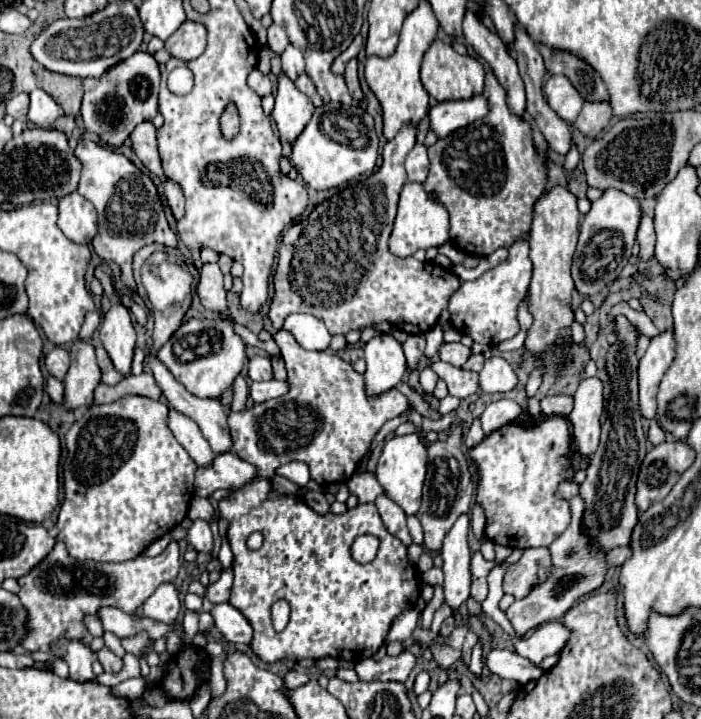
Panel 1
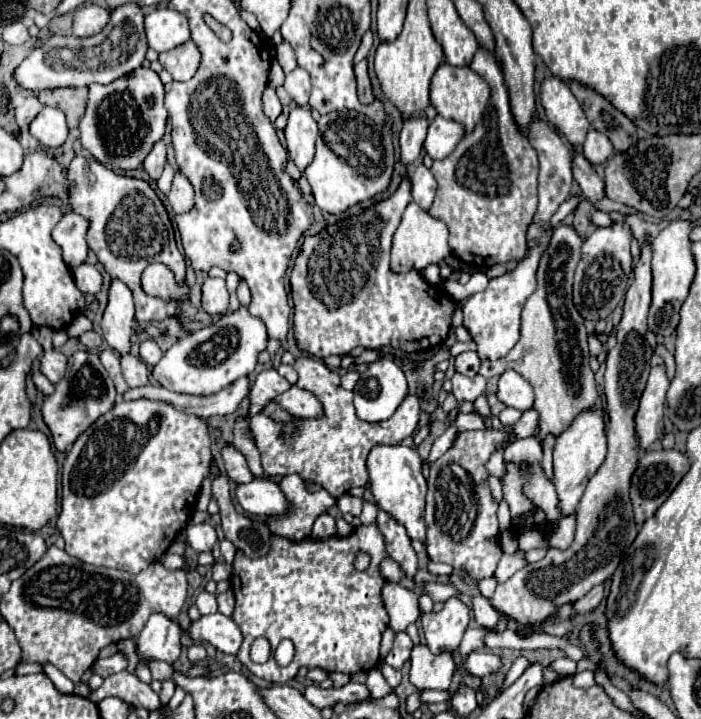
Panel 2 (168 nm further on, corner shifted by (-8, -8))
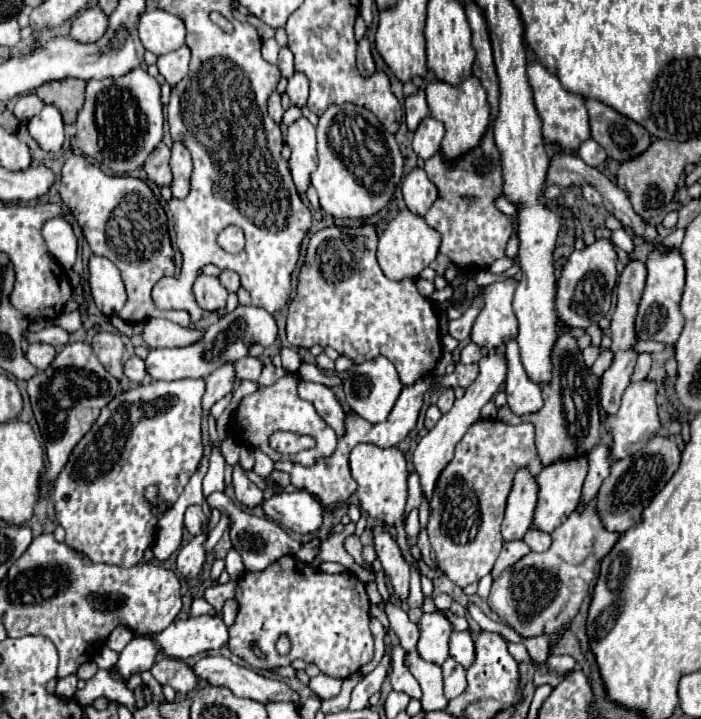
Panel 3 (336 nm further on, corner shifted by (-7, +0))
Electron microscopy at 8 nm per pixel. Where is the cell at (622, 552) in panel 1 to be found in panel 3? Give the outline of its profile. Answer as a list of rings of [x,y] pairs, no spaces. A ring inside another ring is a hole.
[[[541,635],[541,637],[535,637],[535,639],[527,639],[525,647],[527,647],[527,651],[529,651],[529,655],[533,657],[535,663],[543,663],[549,657],[549,653],[547,653],[549,637],[547,635]]]

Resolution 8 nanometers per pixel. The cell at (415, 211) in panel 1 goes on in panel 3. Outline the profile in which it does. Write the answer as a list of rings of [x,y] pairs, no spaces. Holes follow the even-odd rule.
[[[403,209],[395,219],[391,219],[379,237],[377,245],[377,261],[383,273],[393,279],[393,281],[403,281],[403,279],[417,279],[419,273],[431,265],[437,257],[441,237],[435,229],[427,227],[423,217],[413,215],[409,209]]]

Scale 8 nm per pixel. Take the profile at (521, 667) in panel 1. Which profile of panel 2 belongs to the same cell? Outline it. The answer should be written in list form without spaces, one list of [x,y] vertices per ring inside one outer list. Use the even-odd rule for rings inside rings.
[[[474,651],[468,655],[468,661],[466,661],[466,671],[476,677],[486,677],[490,673],[498,673],[500,667],[502,667],[500,657],[492,655],[492,653]]]

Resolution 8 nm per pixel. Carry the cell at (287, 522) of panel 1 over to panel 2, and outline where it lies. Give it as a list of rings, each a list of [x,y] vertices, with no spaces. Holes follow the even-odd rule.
[[[376,523],[360,525],[346,537],[304,537],[294,541],[272,535],[268,555],[260,559],[250,559],[244,551],[238,551],[232,563],[232,591],[236,595],[232,619],[244,635],[238,651],[242,665],[272,683],[286,683],[296,677],[300,667],[320,667],[328,673],[338,671],[348,675],[376,667],[380,661],[382,633],[390,625],[382,601],[386,579],[380,573],[380,563],[386,557],[384,537]],[[362,549],[370,553],[372,561],[366,571],[356,571],[354,557]],[[256,637],[266,637],[272,645],[272,655],[262,665],[250,659],[250,645]],[[282,639],[290,639],[296,649],[288,667],[280,667],[274,659],[274,651]]]

